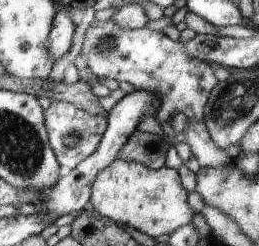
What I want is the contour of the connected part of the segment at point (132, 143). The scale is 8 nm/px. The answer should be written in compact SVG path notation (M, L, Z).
M135 130L128 142L119 150L116 159L139 162L151 169L165 166L168 145L157 134Z

